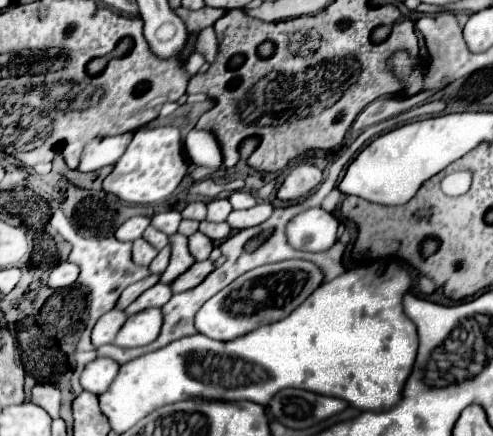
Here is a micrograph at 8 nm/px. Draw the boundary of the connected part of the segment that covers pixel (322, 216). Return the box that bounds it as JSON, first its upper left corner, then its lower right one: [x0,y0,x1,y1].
[287,209,337,251]

